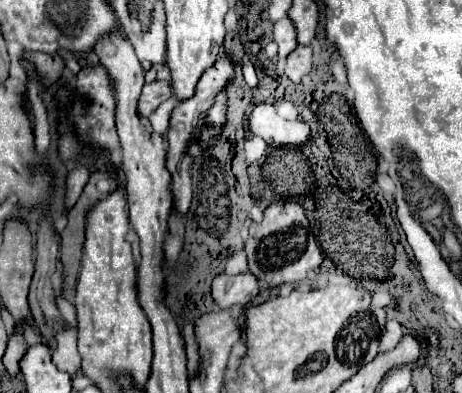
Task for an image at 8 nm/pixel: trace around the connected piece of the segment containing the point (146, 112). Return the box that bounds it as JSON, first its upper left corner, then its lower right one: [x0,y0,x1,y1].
[139,81,173,117]

